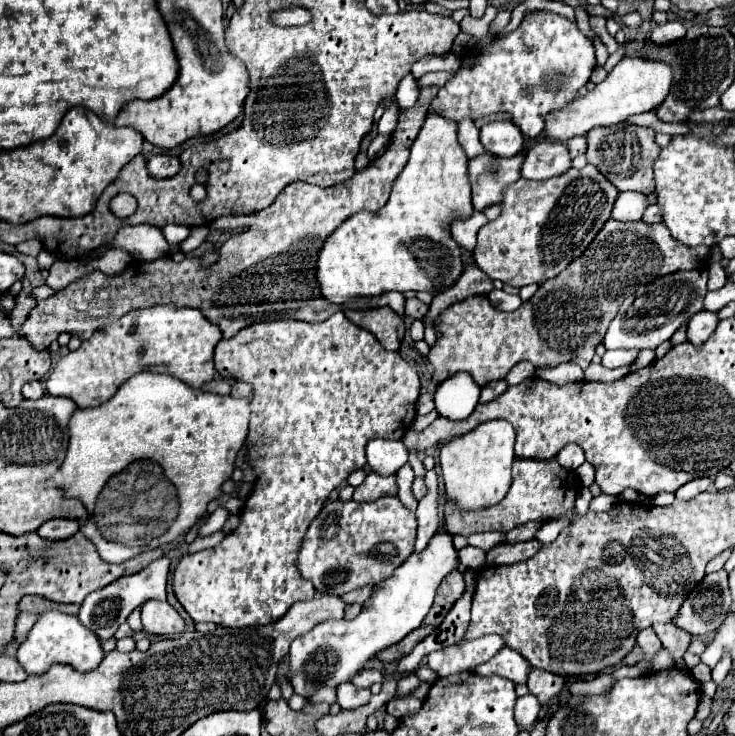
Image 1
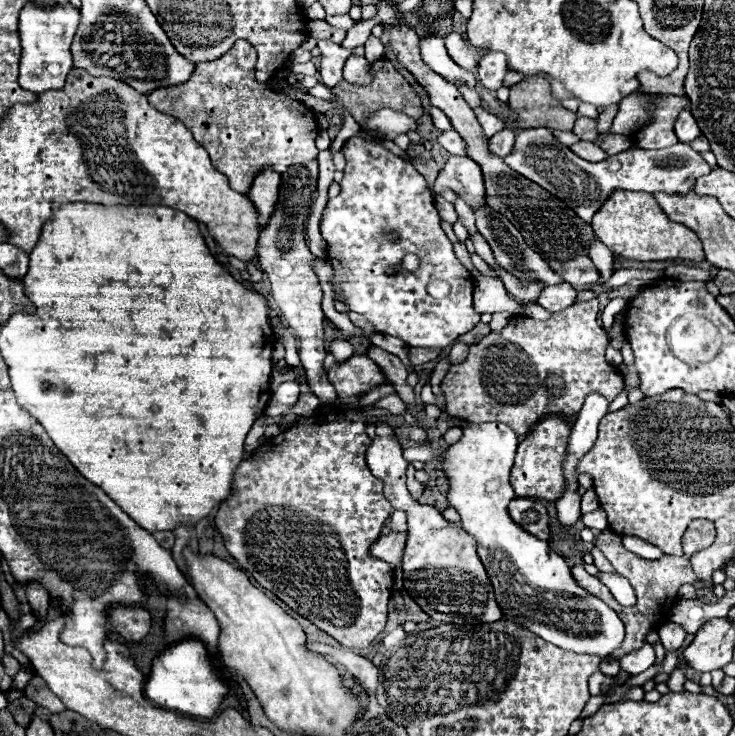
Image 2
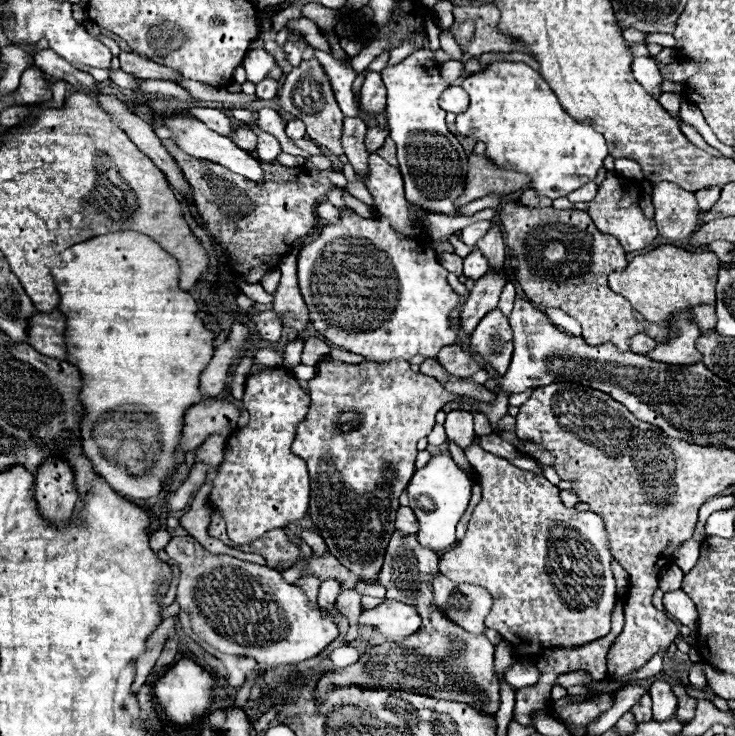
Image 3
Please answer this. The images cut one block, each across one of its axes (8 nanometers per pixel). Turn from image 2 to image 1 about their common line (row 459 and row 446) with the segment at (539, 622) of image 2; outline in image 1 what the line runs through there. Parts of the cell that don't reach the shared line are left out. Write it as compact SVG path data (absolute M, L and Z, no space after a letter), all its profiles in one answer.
M490 420L472 432L446 442L440 450L440 466L446 482L446 496L456 500L462 510L492 506L510 488L510 468L514 462L516 430L506 420Z

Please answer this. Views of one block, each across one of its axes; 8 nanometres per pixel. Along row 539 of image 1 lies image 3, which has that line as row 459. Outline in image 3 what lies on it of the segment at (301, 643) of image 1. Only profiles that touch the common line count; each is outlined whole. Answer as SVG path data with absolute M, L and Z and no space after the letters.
M434 456L424 468L414 472L414 478L408 484L410 508L418 516L422 530L418 530L418 542L422 546L442 552L456 542L456 524L462 518L468 500L472 494L472 480L462 472L450 456Z

